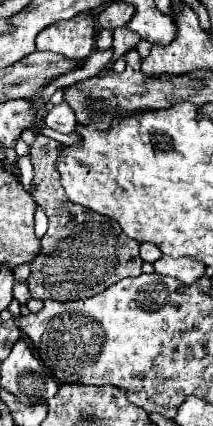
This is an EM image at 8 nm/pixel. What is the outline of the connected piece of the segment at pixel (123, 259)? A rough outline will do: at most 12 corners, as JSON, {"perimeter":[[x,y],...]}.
{"perimeter":[[37,135],[31,195],[49,219],[33,299],[79,301],[141,275],[137,241],[67,199],[61,143]]}

